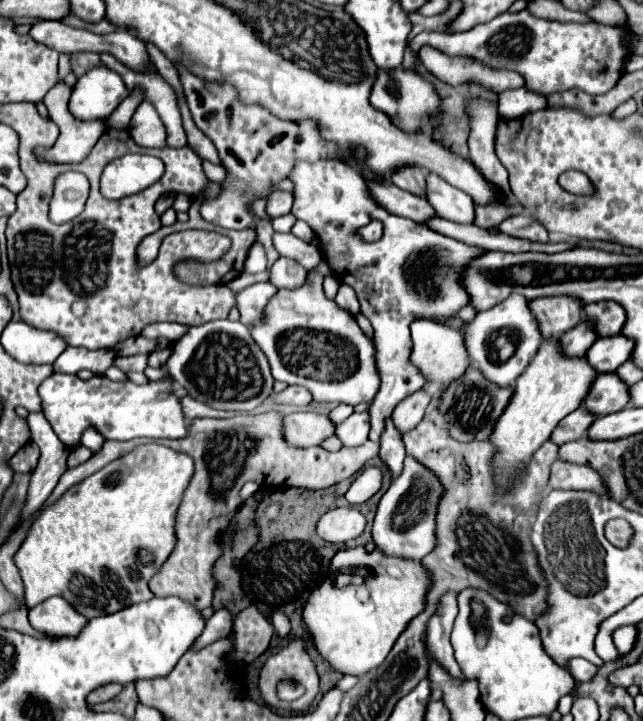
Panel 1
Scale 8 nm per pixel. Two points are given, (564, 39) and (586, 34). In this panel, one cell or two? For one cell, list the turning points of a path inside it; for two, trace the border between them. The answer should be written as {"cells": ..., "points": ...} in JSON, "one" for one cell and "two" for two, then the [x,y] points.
{"cells":"one","points":[[587,29]]}

